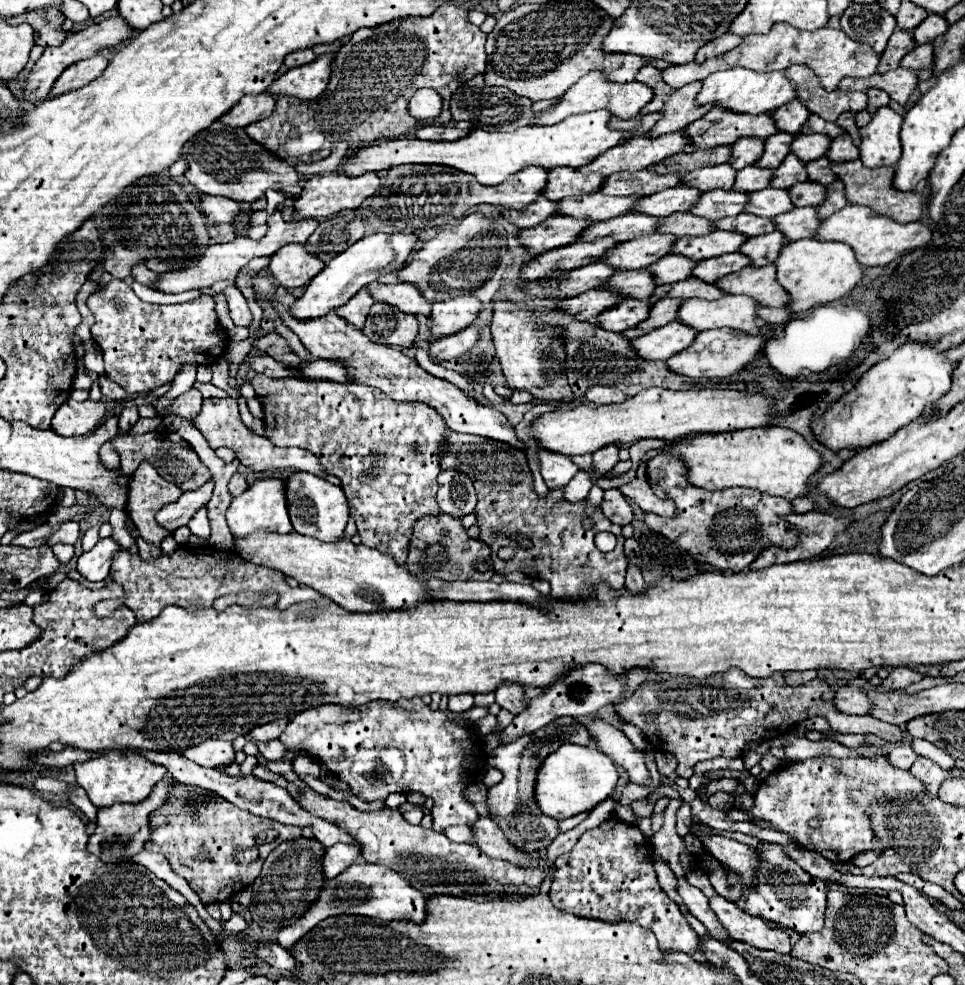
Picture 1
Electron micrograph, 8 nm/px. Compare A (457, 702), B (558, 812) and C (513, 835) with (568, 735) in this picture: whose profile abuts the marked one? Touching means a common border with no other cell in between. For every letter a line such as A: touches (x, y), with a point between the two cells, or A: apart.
A: apart
B: touches (566, 743)
C: touches (534, 748)

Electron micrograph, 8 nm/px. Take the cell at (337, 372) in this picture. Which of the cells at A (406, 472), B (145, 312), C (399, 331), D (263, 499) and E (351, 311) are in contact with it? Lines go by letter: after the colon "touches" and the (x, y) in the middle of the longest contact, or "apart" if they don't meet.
A: touches (327, 379)
B: apart
C: apart
D: apart
E: apart

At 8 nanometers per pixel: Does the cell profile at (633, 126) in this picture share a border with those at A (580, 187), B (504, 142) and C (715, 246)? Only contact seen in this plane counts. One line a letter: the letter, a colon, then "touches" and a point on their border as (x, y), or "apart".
A: apart
B: touches (617, 129)
C: apart

